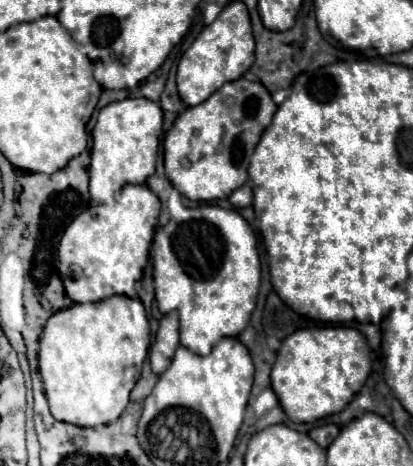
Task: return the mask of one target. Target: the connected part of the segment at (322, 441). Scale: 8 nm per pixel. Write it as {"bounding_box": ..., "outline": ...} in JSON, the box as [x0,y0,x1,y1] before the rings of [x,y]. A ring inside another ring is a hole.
{"bounding_box":[308,425,338,447],"outline":[[[320,425],[320,427],[314,427],[314,429],[310,429],[310,433],[308,433],[320,447],[328,447],[332,441],[334,441],[334,437],[338,435],[338,427],[336,425]]]}

